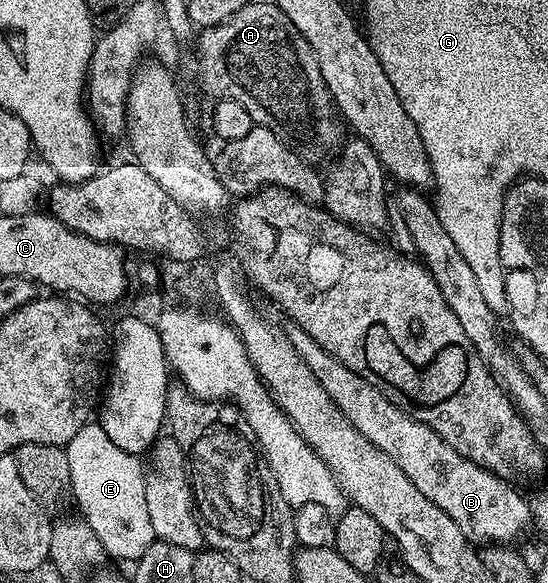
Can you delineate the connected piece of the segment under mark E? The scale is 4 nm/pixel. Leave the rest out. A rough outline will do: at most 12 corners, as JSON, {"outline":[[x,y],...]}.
{"outline":[[97,420],[67,453],[72,495],[108,557],[155,540],[146,467]]}

